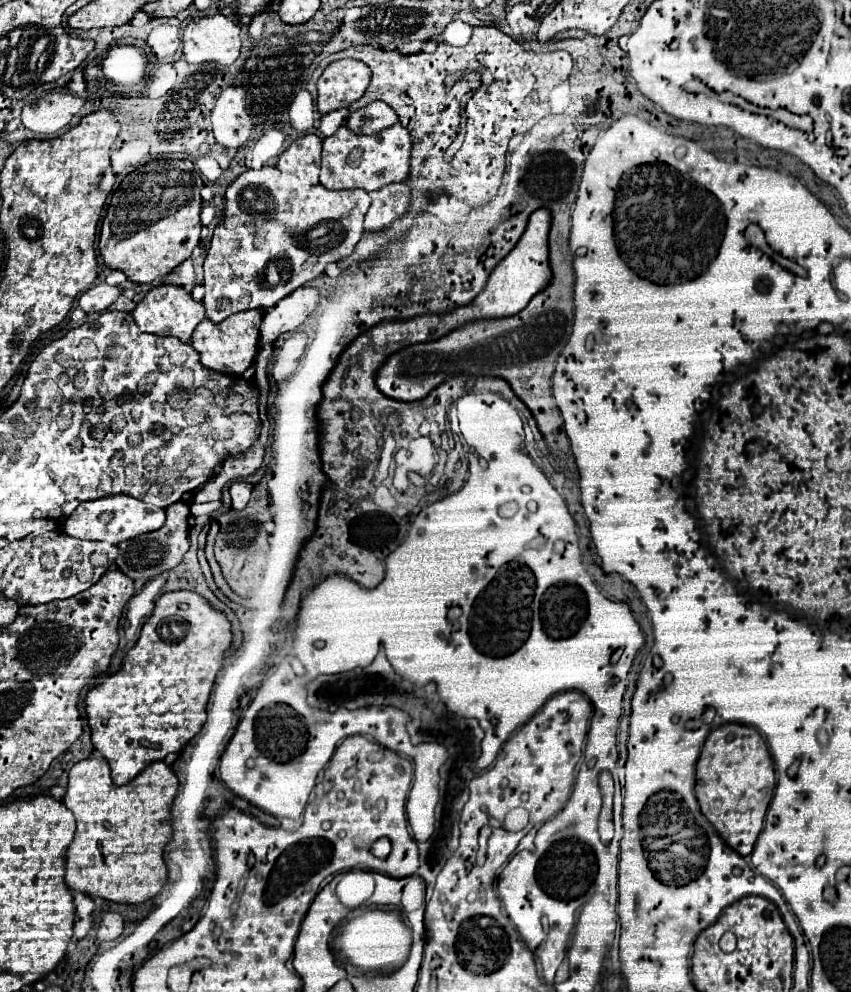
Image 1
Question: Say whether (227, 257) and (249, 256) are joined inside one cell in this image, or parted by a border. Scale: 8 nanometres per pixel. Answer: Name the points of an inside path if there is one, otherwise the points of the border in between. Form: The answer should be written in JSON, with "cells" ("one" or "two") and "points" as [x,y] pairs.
{"cells":"one","points":[[238,258]]}

